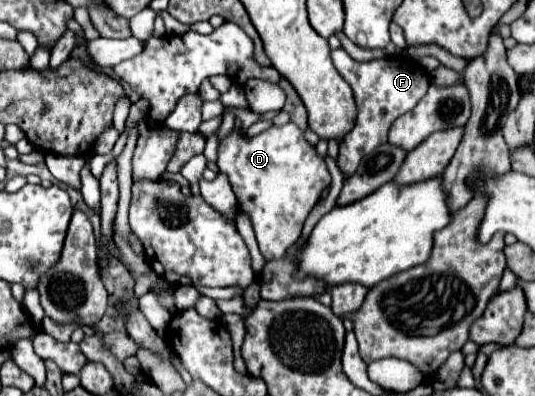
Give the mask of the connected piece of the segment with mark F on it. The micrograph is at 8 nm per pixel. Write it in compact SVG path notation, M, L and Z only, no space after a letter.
M338 48L332 52L332 62L336 70L340 72L340 76L352 86L356 106L358 106L354 130L342 140L340 154L338 154L340 170L352 174L356 172L362 156L370 154L372 150L376 150L380 144L388 140L390 124L398 116L410 112L418 104L418 100L426 94L430 86L430 76L422 68L422 64L412 58L406 58L406 60L382 58L382 60L370 60L370 62L356 62L348 56L344 48Z

